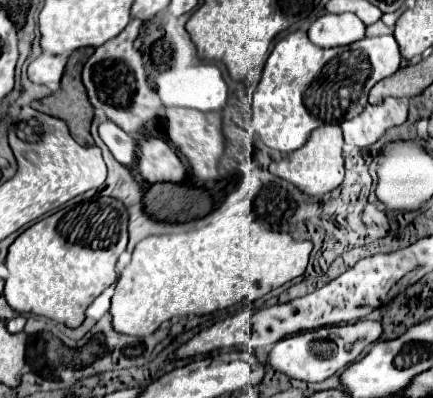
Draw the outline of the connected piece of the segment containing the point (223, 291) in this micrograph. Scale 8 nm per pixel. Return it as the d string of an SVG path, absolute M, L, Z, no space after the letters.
M221 206L211 214L211 222L199 230L169 236L149 236L135 246L133 258L129 266L123 268L121 278L115 284L115 294L111 298L113 328L129 336L149 336L163 322L175 316L211 314L245 298L253 302L267 292L283 286L285 282L301 276L305 272L311 248L311 242L297 242L287 232L273 232L263 228L255 214L249 210L235 212L227 206Z

